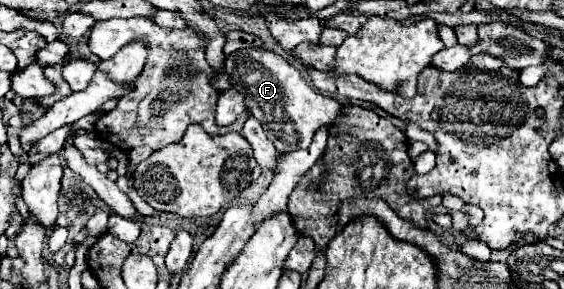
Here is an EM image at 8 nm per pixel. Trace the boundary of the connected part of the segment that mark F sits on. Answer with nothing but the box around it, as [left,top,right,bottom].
[224,46,340,152]

